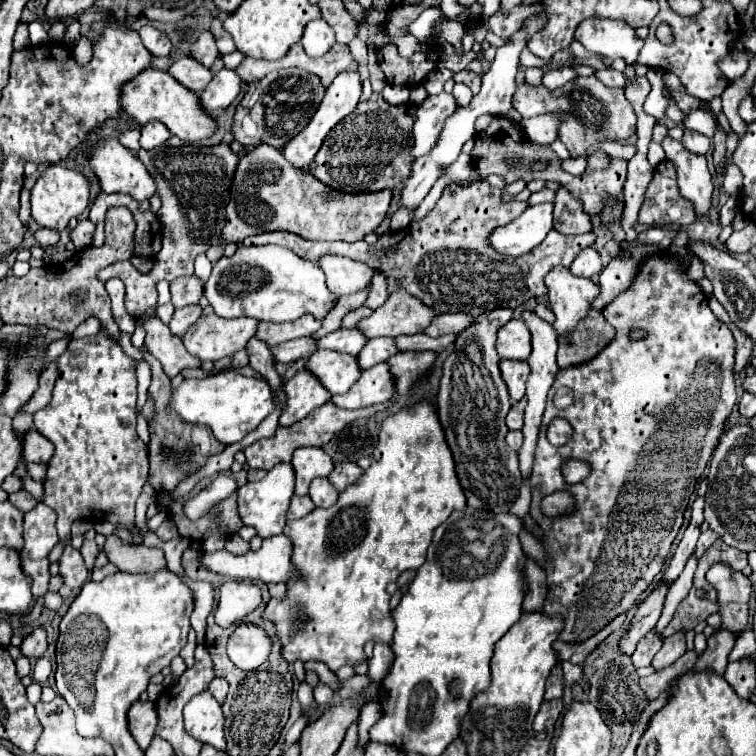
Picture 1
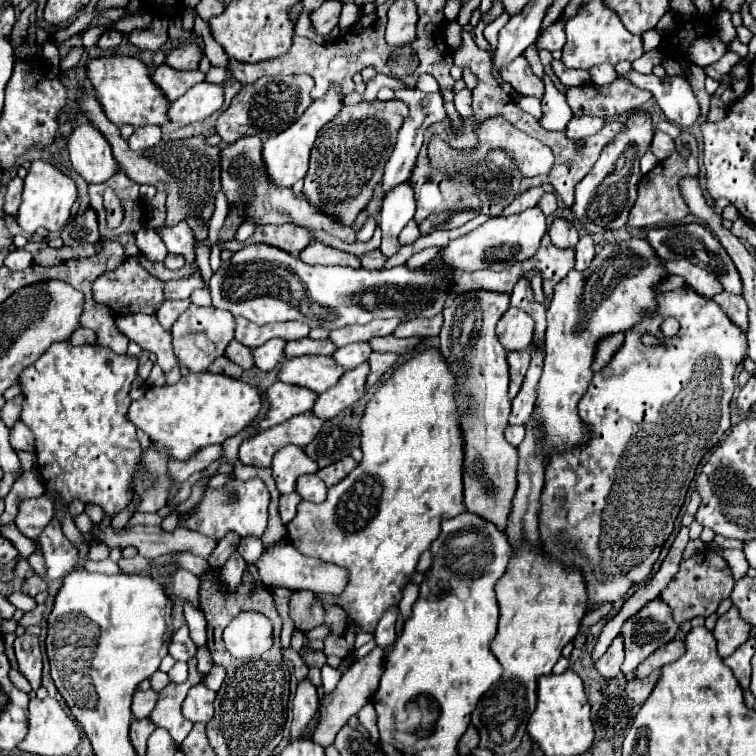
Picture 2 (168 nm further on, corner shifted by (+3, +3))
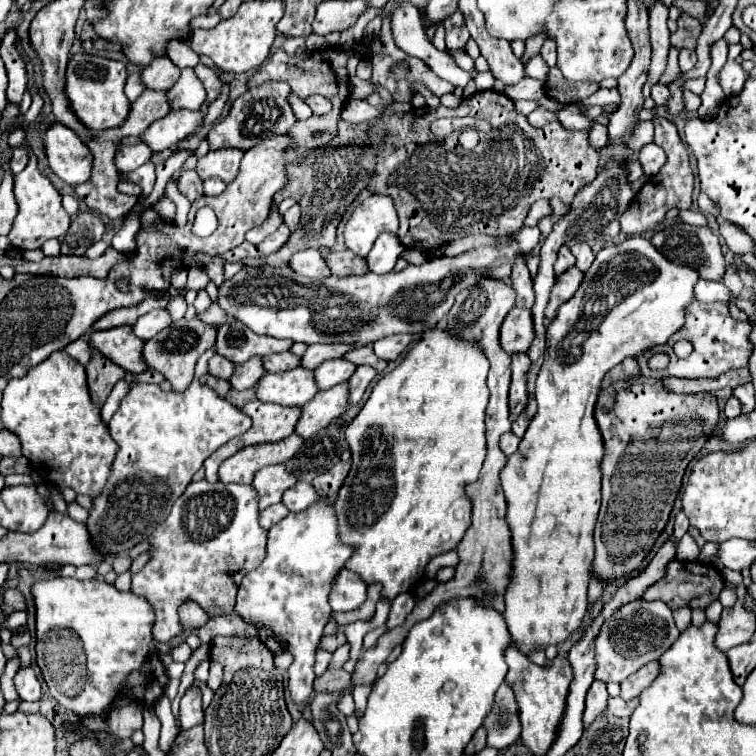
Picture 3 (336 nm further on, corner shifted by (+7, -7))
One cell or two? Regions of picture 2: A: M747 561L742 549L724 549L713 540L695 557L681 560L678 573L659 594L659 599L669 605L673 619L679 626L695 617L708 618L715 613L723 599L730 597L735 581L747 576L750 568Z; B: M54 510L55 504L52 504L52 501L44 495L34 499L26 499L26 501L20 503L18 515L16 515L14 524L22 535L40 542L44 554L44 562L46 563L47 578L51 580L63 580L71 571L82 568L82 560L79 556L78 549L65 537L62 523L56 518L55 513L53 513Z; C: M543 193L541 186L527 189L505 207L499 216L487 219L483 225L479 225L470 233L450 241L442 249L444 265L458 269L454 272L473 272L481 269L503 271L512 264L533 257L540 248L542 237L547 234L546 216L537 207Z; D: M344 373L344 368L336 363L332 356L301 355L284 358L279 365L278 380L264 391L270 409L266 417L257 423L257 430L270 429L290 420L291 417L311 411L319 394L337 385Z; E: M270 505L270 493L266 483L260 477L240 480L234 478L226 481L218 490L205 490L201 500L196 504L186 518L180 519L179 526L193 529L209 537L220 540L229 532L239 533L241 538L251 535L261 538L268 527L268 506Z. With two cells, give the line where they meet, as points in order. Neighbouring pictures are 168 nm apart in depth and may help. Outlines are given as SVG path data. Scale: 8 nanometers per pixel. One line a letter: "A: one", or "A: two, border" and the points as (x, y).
A: two, border (706, 547), (714, 548), (723, 557), (734, 581)
B: two, border (54, 515), (45, 527), (37, 539)
C: two, border (536, 206), (530, 206), (520, 212), (499, 216)
D: two, border (278, 380), (306, 386), (318, 394)
E: one

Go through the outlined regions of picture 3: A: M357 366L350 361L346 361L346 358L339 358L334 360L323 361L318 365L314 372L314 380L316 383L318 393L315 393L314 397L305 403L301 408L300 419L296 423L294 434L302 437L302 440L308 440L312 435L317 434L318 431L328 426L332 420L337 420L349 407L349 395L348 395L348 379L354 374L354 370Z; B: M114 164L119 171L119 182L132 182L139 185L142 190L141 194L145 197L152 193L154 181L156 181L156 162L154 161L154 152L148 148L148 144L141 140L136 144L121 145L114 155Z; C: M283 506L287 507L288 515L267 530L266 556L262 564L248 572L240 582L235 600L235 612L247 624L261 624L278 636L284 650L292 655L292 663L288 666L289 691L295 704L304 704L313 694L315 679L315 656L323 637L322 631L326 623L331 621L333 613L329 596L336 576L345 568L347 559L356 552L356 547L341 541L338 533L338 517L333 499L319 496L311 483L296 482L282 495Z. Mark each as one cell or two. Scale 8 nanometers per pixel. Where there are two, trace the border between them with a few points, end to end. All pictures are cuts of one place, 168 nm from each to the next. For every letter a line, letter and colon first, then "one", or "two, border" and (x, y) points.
A: two, border (346, 382), (339, 382), (329, 388), (319, 390)
B: two, border (153, 159), (144, 162), (130, 172), (119, 174)
C: two, border (319, 496), (304, 510), (288, 512)

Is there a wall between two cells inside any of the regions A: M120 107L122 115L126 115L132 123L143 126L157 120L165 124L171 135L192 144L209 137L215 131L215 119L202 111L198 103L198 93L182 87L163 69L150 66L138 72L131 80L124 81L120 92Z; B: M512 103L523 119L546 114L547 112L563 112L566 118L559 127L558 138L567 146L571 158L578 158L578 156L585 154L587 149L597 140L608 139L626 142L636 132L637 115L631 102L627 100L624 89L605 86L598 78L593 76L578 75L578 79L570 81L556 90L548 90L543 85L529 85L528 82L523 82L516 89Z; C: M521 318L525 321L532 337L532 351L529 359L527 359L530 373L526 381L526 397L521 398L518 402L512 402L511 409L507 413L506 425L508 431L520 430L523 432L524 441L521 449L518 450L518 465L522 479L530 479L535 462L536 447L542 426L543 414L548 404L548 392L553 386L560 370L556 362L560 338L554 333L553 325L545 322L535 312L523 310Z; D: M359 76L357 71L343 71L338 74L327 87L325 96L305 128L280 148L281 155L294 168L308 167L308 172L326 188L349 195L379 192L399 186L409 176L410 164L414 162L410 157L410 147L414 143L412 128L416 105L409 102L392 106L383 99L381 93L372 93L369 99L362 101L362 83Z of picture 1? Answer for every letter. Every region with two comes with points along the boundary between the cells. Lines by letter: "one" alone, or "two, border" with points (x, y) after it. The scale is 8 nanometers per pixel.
A: one
B: one
C: two, border (526, 397), (527, 402), (523, 412), (522, 430)
D: two, border (360, 99), (356, 106), (322, 139), (321, 145), (308, 167)

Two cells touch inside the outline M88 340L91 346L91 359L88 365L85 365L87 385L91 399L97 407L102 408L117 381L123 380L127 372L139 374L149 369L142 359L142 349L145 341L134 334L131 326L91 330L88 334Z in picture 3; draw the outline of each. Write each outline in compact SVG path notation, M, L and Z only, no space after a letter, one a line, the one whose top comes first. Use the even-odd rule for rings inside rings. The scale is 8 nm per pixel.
M131 326L91 330L88 340L91 348L96 349L106 360L122 367L124 371L139 374L149 369L142 359L145 341L134 334Z
M91 348L91 359L88 365L85 365L85 372L90 397L99 408L104 406L117 381L123 380L127 373L119 365L106 360L106 357L94 348Z

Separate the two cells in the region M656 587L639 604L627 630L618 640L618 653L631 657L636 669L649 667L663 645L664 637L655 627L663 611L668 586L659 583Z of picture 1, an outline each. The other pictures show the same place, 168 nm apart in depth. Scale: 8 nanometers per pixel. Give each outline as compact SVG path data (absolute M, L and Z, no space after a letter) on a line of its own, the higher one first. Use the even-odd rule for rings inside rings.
M659 583L657 586L641 602L636 609L635 616L633 616L625 633L622 633L620 640L618 640L618 653L622 656L631 656L635 652L638 642L641 637L654 629L661 617L663 611L663 603L667 594L668 586Z
M656 628L650 630L645 636L641 637L638 642L635 652L630 656L632 663L636 669L641 667L649 667L655 654L659 652L661 645L663 645L664 637Z

